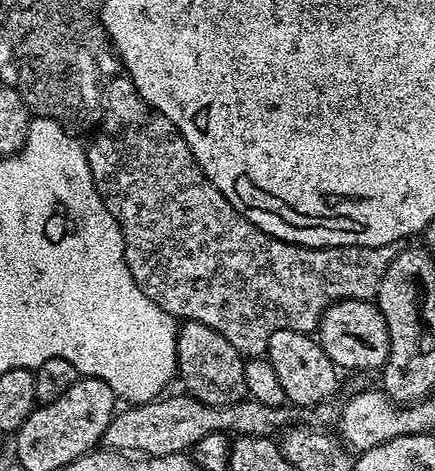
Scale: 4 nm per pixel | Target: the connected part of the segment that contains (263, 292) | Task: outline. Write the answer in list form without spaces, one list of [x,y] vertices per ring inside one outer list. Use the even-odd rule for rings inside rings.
[[[113,77],[103,84],[98,134],[91,145],[85,146],[86,158],[96,191],[100,191],[104,207],[108,207],[122,232],[126,266],[152,302],[174,318],[212,327],[238,353],[251,358],[263,356],[268,339],[281,329],[313,334],[326,308],[337,301],[377,298],[384,271],[403,251],[399,242],[380,247],[330,245],[326,249],[310,249],[269,237],[228,203],[198,166],[181,131],[140,96],[129,77]]]

